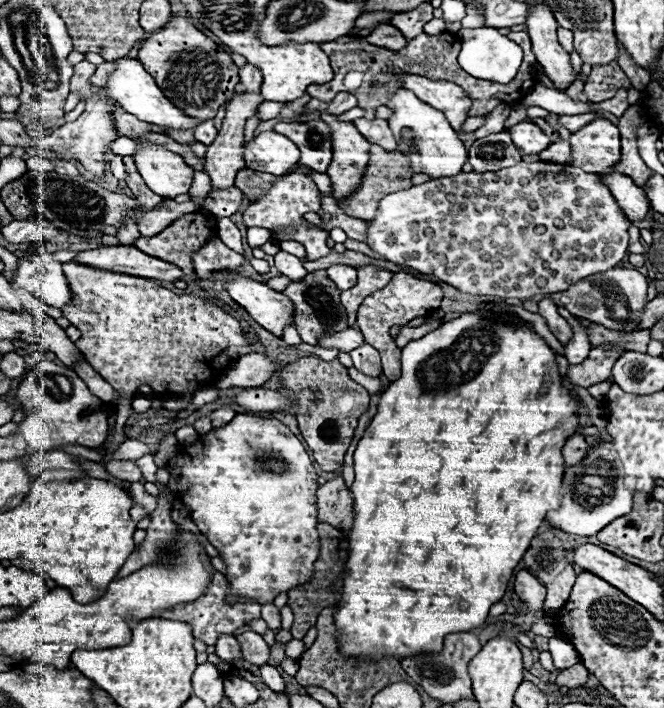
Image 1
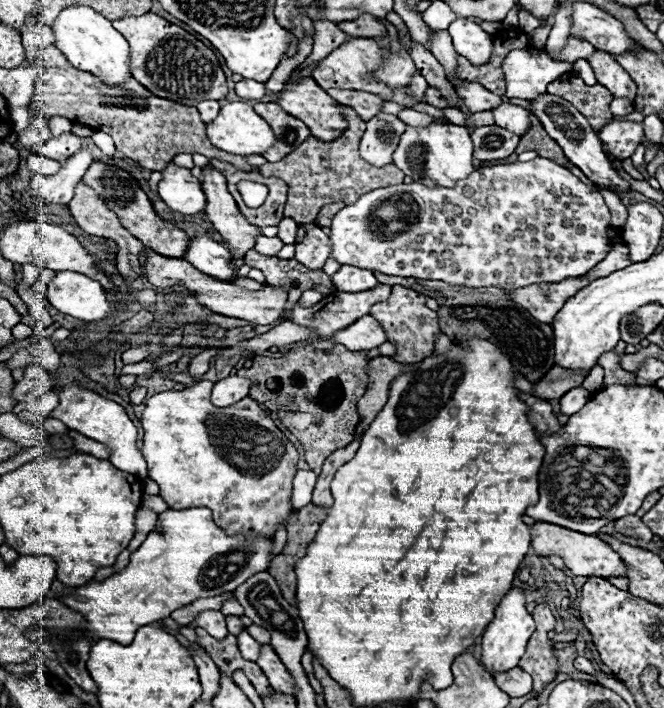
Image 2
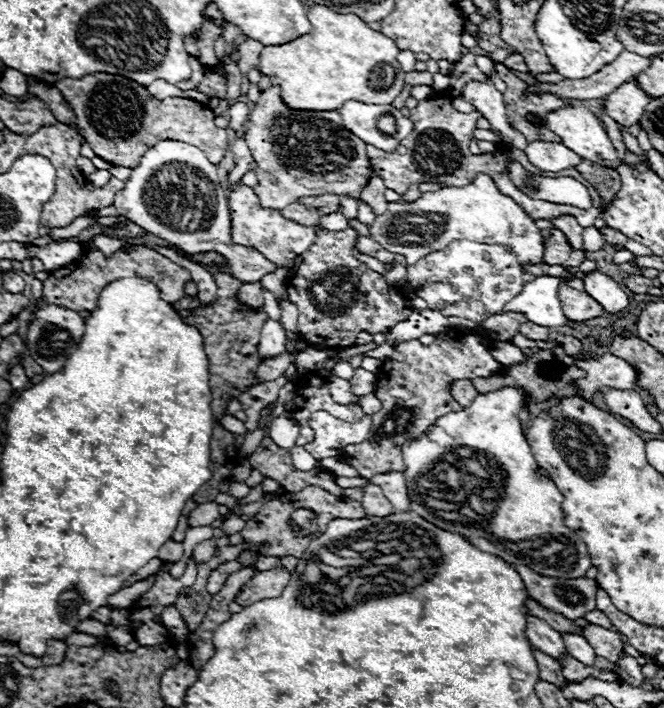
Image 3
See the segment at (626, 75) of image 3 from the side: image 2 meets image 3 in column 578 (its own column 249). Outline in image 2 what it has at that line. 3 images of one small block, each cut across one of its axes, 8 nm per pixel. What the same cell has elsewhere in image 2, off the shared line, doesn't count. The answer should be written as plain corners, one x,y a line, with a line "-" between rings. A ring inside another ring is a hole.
244,78
244,80
236,82
236,94
244,100
260,100
264,96
264,84

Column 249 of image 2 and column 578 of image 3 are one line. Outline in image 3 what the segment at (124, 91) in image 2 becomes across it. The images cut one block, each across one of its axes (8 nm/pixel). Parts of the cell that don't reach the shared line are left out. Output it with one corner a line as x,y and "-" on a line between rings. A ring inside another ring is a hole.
582,158
582,162
576,166
576,170
598,190
598,194
602,196
604,202
610,202
620,188
620,176
612,168
606,168
606,166
600,166
600,164
594,164
594,162

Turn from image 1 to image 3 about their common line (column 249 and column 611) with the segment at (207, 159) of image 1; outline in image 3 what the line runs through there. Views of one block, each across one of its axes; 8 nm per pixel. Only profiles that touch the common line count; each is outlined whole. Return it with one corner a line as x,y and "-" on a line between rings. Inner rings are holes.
634,80
618,86
612,94
606,96
606,114
624,130
628,130
632,124
638,124
642,112
646,110
648,96
636,86

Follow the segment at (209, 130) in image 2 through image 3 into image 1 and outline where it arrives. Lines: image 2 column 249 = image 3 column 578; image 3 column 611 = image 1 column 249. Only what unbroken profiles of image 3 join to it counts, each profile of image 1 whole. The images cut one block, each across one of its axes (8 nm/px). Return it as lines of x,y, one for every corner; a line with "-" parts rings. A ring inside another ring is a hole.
274,130
260,132
244,146
244,162
252,170
268,172
274,176
288,174
300,160
300,150
284,134

